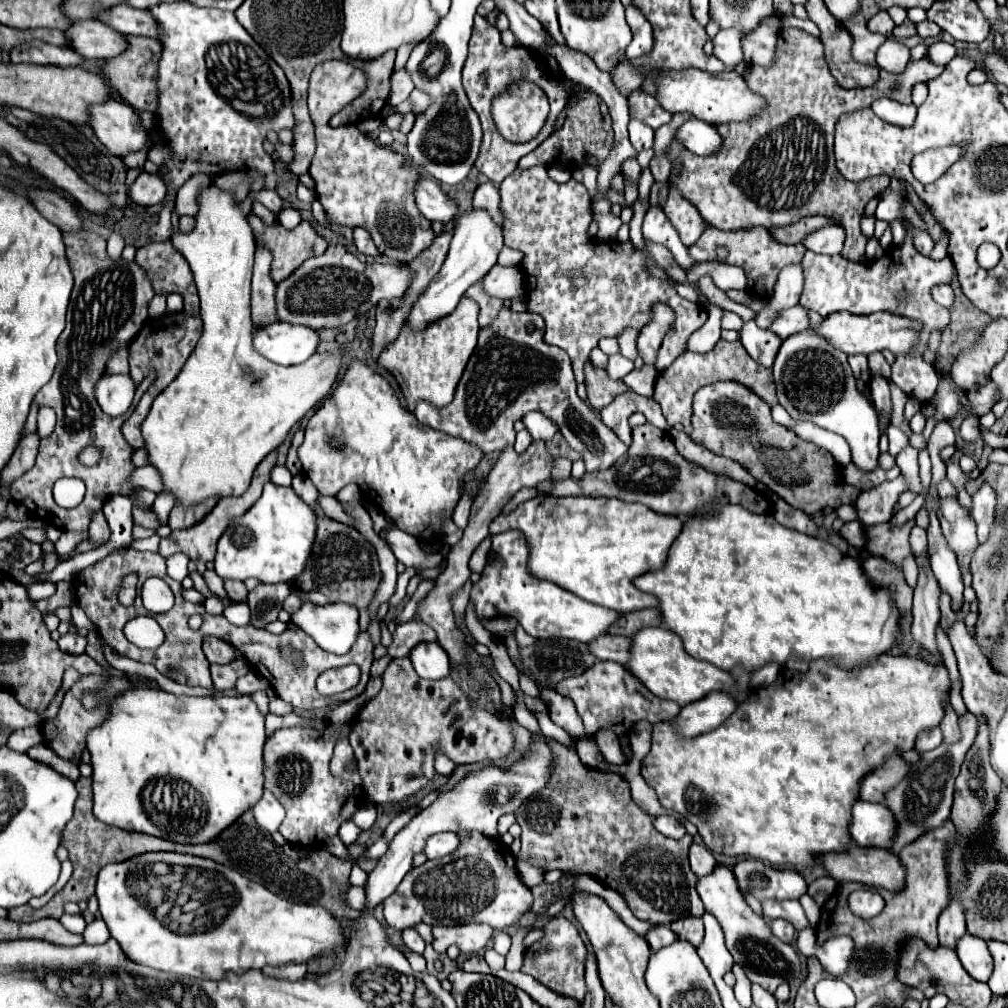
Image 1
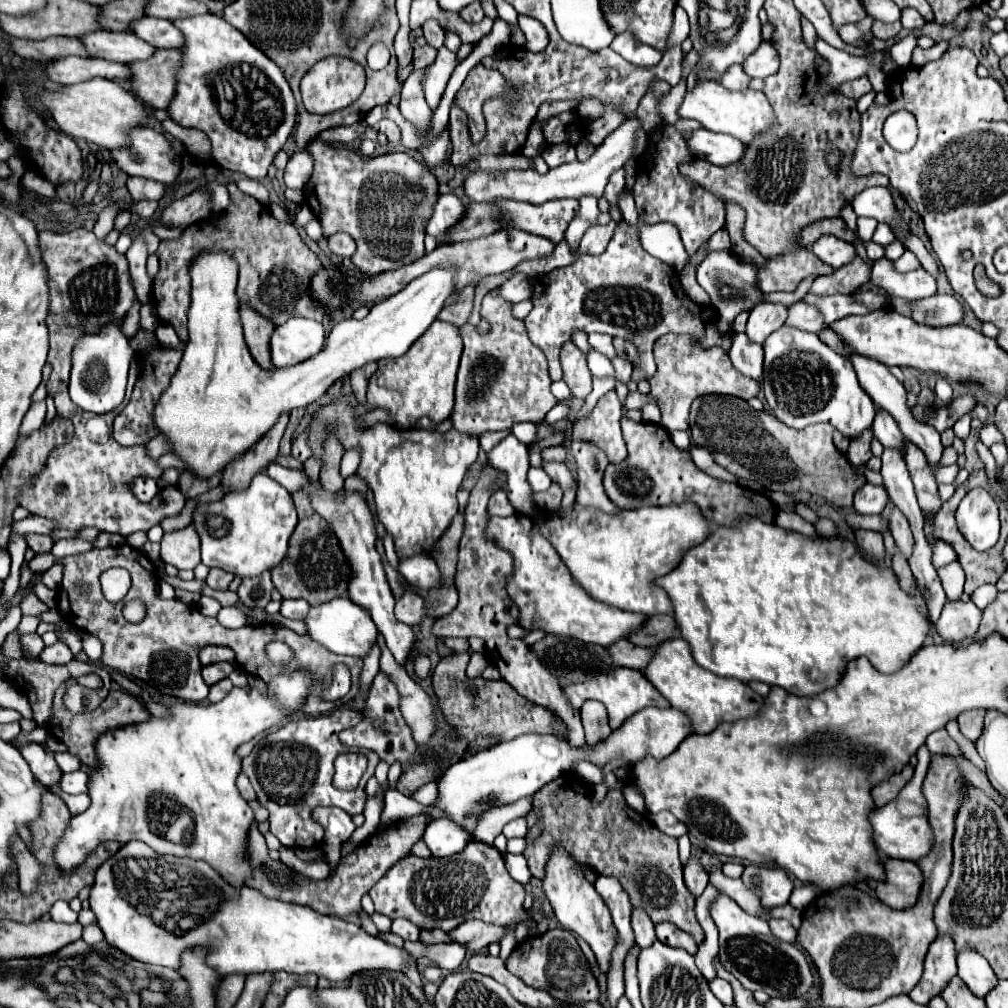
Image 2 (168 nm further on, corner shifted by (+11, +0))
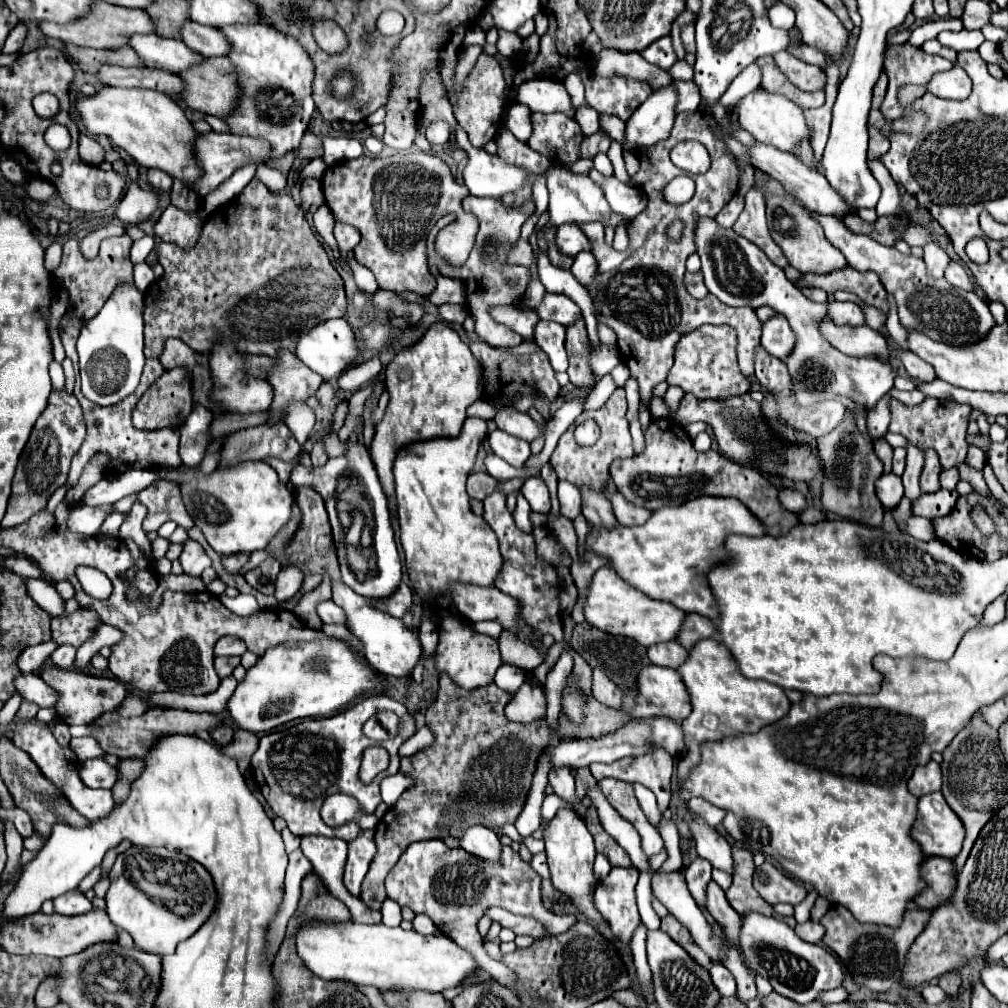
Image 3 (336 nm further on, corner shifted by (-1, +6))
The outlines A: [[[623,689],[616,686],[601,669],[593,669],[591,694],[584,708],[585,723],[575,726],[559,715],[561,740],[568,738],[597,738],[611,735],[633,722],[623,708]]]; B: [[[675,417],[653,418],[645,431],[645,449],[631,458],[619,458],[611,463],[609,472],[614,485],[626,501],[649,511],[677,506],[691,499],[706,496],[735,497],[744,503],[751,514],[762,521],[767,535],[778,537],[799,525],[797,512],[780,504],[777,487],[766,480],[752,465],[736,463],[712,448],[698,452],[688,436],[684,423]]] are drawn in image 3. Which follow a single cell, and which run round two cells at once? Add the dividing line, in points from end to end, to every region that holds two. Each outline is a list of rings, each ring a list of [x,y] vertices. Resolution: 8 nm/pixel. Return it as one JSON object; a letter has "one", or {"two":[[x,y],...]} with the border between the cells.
{"A":{"two":[[590,695],[608,706],[621,707]]},"B":"one"}

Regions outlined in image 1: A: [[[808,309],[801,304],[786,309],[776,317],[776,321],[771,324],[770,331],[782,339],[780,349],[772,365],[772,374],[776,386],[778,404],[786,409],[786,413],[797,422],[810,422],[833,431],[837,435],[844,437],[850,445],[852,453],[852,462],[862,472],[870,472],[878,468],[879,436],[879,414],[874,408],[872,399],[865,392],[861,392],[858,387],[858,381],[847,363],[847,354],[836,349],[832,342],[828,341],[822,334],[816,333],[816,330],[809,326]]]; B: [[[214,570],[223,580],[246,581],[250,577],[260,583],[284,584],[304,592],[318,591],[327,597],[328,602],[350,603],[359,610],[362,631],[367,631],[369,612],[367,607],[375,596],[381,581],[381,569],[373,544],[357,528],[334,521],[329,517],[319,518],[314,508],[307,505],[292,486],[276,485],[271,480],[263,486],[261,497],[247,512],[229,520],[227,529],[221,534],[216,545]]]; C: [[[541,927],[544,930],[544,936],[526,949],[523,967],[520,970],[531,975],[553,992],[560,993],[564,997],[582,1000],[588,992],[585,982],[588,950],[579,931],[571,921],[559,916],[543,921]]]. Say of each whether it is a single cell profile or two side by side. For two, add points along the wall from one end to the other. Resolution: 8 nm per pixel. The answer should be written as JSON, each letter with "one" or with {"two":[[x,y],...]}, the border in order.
{"A":{"two":[[809,328],[793,332],[782,340]]},"B":{"two":[[317,515],[311,552],[301,572],[289,585]]},"C":"one"}

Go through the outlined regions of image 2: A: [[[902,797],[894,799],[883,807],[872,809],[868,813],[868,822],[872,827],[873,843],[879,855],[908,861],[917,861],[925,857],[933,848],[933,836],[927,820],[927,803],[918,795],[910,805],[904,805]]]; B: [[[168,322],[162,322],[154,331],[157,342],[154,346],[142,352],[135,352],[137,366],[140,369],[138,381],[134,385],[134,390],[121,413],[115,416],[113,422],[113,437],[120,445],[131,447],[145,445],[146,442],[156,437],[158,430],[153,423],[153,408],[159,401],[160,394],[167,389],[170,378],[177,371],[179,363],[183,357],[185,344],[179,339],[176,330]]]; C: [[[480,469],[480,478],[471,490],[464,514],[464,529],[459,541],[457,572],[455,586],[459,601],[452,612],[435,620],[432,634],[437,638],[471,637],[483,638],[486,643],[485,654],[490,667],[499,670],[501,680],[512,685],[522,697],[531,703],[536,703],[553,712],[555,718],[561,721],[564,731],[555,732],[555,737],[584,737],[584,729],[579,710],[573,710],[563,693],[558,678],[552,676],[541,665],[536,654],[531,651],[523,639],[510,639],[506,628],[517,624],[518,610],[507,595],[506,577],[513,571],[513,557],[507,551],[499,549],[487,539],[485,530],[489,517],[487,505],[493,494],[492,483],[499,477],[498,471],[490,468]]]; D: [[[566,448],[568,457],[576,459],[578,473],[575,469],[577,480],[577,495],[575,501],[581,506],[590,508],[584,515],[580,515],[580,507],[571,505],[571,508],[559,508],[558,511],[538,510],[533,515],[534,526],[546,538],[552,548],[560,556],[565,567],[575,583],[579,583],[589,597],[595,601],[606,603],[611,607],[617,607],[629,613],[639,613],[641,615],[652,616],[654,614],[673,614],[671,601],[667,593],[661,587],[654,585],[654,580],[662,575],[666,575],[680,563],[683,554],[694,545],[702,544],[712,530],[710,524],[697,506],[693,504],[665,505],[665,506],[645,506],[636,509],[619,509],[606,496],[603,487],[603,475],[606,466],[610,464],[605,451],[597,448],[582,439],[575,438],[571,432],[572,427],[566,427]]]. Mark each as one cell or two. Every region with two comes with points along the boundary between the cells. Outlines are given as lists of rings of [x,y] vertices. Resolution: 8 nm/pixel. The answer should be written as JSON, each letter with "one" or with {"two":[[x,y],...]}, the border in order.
{"A":"one","B":{"two":[[157,342],[169,348],[181,342]]},"C":"one","D":{"two":[[588,507],[600,508],[608,513],[619,510]]}}

